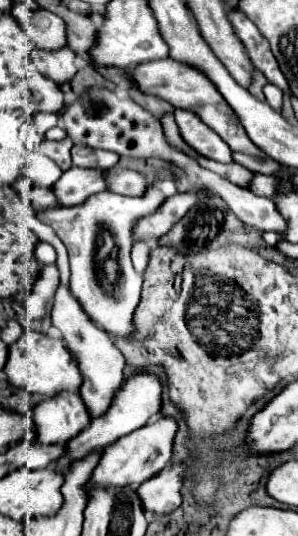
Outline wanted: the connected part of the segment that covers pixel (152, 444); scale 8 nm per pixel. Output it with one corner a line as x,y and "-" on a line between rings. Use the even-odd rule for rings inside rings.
158,416
154,422
142,426
140,430
134,430
134,432
118,438
118,442
114,442
112,446
108,446
102,452
102,460
96,466
86,490
96,488
96,486
128,486
128,484
140,486
144,480
152,478
164,466
168,466
168,462
172,458
172,442
174,442
176,430
178,430
176,418

